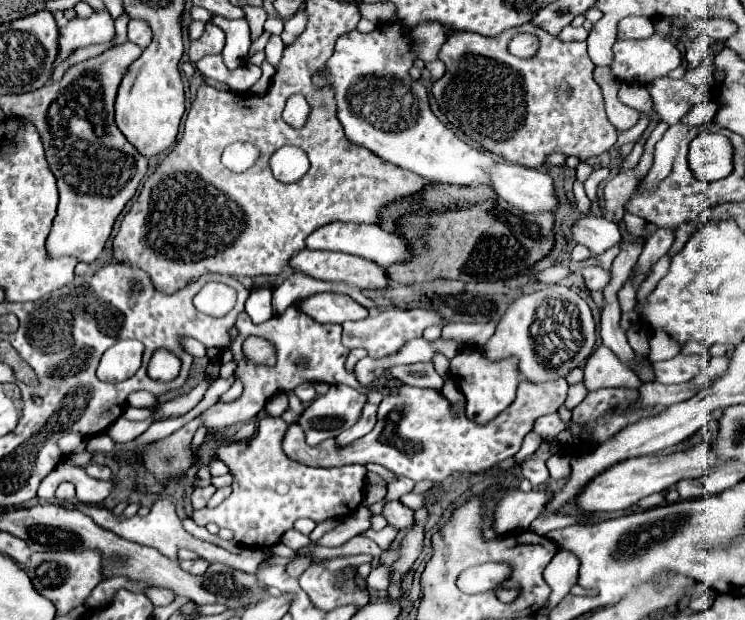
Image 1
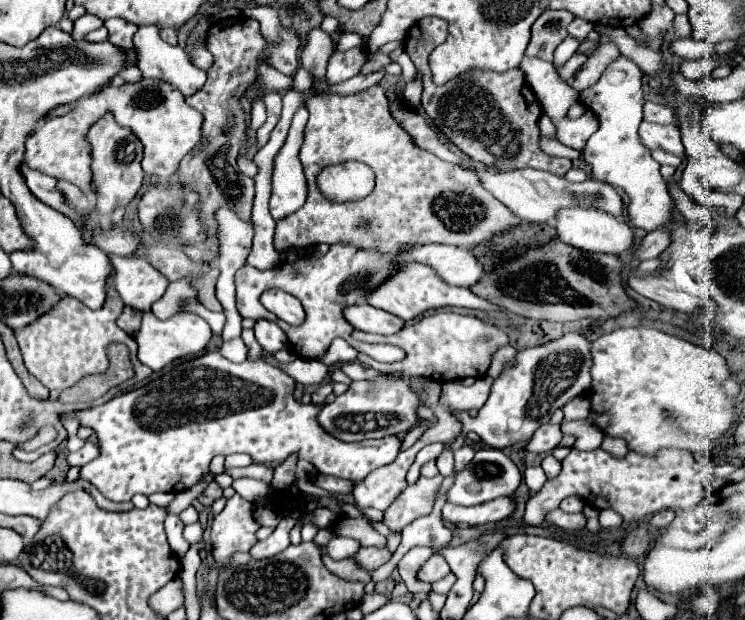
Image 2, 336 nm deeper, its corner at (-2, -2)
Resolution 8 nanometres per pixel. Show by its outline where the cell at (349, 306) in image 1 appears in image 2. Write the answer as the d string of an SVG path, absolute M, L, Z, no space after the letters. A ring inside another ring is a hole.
M357 304L357 306L345 308L345 318L357 330L371 332L371 334L383 334L383 336L395 334L405 326L405 322L401 318L397 318L385 310L373 308L371 304Z

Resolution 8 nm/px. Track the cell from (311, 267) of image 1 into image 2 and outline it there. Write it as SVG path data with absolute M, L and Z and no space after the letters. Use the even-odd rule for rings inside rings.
M407 262L401 266L385 284L381 284L375 292L367 296L367 304L391 312L403 320L413 320L427 310L443 308L443 306L459 306L459 308L473 308L473 310L501 310L499 306L491 306L487 300L475 296L469 288L459 288L443 282L433 268L417 262Z

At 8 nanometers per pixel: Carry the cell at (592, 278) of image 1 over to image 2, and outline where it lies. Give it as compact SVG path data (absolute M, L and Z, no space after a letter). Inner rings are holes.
M655 230L649 232L643 240L643 244L637 248L637 258L647 260L647 258L657 258L667 246L671 244L671 232L667 230Z

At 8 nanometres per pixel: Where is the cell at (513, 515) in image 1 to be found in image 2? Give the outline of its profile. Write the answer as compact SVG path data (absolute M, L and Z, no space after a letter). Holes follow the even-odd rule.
M433 554L417 572L417 580L421 582L437 582L441 580L445 574L449 574L449 564L445 562L445 558Z

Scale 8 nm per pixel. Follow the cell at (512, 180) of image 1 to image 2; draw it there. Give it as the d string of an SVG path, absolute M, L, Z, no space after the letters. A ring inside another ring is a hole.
M563 208L559 210L553 226L557 228L559 238L565 244L579 248L583 252L601 252L601 254L621 256L623 252L633 248L633 228L627 222L607 212L599 212L595 208Z

